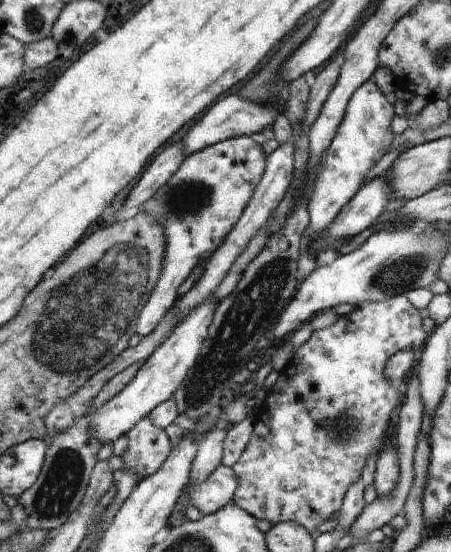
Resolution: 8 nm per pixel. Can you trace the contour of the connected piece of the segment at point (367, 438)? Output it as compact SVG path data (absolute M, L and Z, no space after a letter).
M403 294L393 296L389 300L383 299L383 302L363 302L361 306L356 306L355 310L349 312L349 314L340 316L333 326L315 330L311 334L311 338L297 348L293 358L279 372L277 382L273 384L270 391L266 392L267 397L264 400L263 407L254 414L255 422L249 443L238 462L232 467L238 478L238 491L234 495L234 504L249 512L256 520L266 520L271 525L286 521L300 523L312 536L321 522L335 518L335 514L339 514L342 510L347 490L351 489L360 478L363 478L363 468L367 464L369 454L373 450L377 450L377 452L383 450L383 446L385 446L385 442L383 442L385 430L389 426L389 420L391 420L391 414L393 414L395 406L401 402L397 388L393 388L392 382L387 380L386 366L387 362L390 361L387 358L389 356L394 357L396 353L403 350L420 351L426 340L427 336L425 336L423 326L421 326L419 310L415 310L415 306Z

